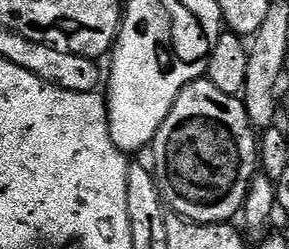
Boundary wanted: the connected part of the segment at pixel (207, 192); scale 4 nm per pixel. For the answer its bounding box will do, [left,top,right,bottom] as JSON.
[151,79,258,225]

